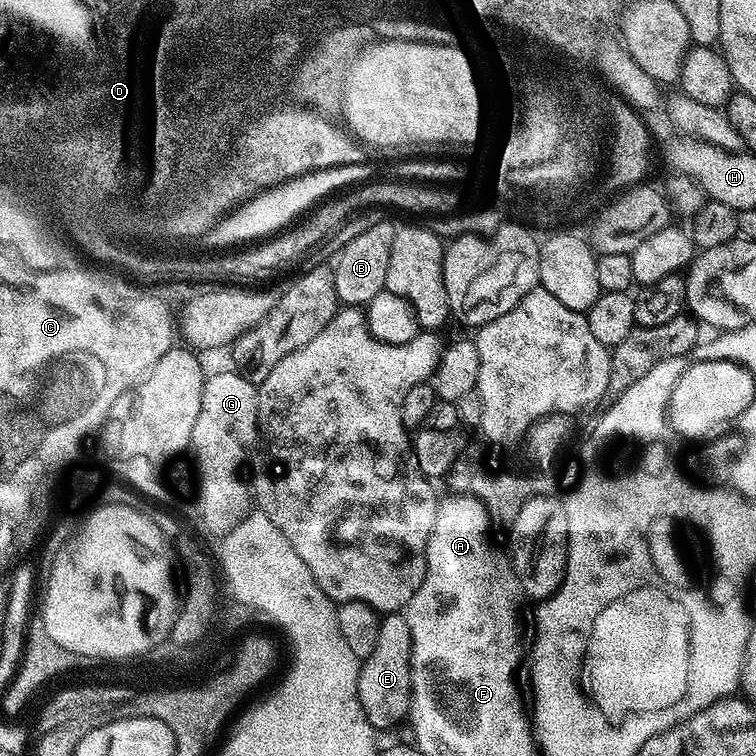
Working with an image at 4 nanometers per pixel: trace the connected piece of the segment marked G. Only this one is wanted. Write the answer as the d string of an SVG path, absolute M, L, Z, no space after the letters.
M235 370L216 372L204 382L202 406L198 410L198 422L194 422L194 434L190 445L194 454L194 484L200 487L199 522L206 522L208 528L216 528L216 538L223 538L227 532L234 530L242 518L253 511L254 501L251 487L240 477L240 467L248 456L248 451L258 444L258 398L257 385L251 384L245 376Z

